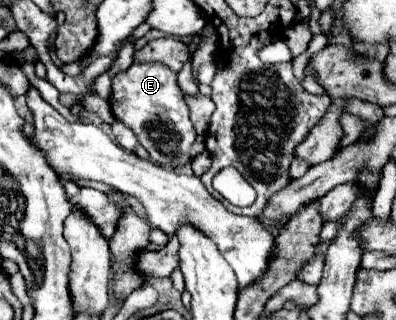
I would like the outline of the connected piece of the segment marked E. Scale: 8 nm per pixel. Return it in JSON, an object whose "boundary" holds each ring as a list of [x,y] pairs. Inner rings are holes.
{"boundary":[[[133,62],[125,72],[113,80],[113,94],[109,98],[111,112],[117,120],[129,126],[159,166],[189,164],[189,148],[195,142],[195,128],[189,120],[189,108],[177,86],[177,74],[161,62]]]}

